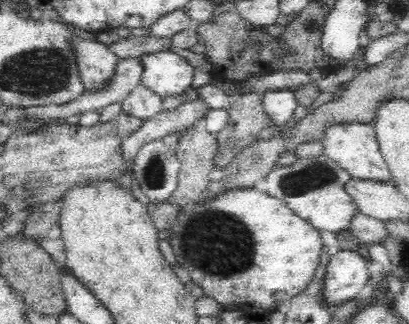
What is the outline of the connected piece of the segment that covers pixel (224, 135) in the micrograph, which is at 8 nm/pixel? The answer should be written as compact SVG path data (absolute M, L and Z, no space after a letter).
M247 92L236 97L227 108L226 126L215 134L218 139L218 152L214 167L223 169L240 149L255 143L259 132L274 127L271 118L263 108L263 94Z

